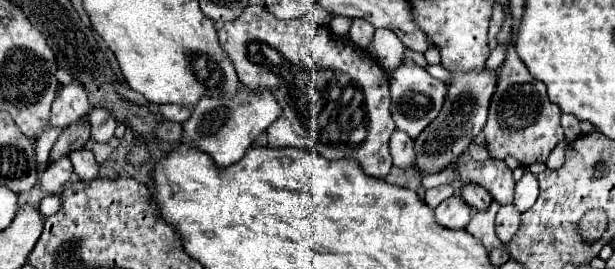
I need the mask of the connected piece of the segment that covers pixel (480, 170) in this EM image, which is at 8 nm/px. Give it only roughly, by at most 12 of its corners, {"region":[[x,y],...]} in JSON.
{"region":[[464,152],[458,186],[480,184],[498,204],[512,204],[512,170],[496,158],[476,162]]}

